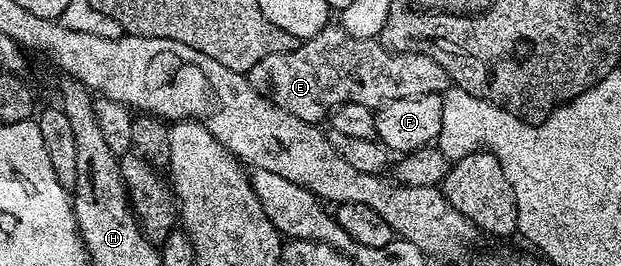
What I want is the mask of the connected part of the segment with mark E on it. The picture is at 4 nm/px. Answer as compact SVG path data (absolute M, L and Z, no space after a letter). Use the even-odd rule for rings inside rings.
M329 24L320 34L303 39L296 45L294 52L282 52L278 56L266 56L266 60L258 60L258 64L254 64L254 68L246 72L246 77L248 83L262 97L269 98L278 108L290 112L290 116L298 116L298 120L313 124L323 123L323 118L325 121L342 104L362 104L379 108L394 100L406 100L427 94L443 95L450 86L450 71L445 63L425 54L393 54L379 40L355 38L347 34L339 24Z

